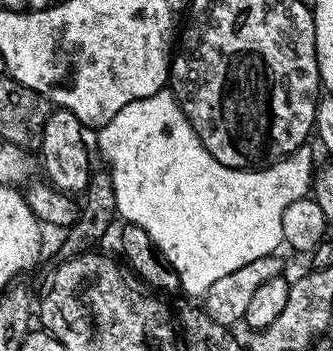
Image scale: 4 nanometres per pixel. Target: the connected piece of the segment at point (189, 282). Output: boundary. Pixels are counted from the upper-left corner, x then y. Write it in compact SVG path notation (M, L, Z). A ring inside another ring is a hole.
M169 89L132 101L132 105L124 105L112 121L97 128L96 135L98 151L106 158L105 166L112 177L118 215L124 217L126 223L140 225L140 229L156 241L160 253L164 253L164 257L168 257L177 269L185 294L202 297L220 277L265 255L275 254L283 246L284 209L288 209L292 201L307 198L312 191L316 162L309 146L297 147L278 163L261 169L220 165L220 161L204 149L190 119L184 117L173 91Z

